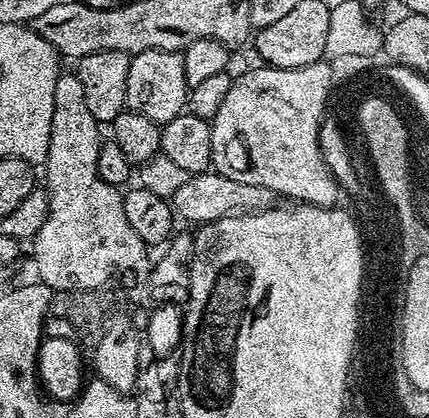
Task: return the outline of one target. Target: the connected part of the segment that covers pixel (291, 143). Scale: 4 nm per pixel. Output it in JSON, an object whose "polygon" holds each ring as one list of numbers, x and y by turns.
{"polygon":[[321,59,297,69,259,68,233,80,222,107,218,107,218,115,210,122,215,172,226,175,226,179,234,179,234,183,254,183,254,187,266,187,281,198,288,197,284,199,296,203,335,206,337,180,328,169,320,149,320,126,334,89,331,64]]}

